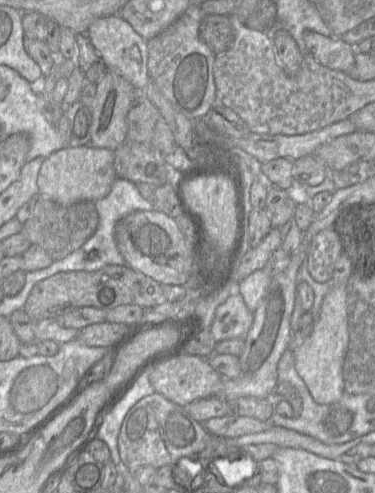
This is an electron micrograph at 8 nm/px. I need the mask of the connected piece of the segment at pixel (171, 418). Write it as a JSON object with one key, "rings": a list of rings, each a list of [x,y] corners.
{"rings":[[[153,393],[149,396],[146,396],[142,399],[140,399],[126,414],[123,423],[121,425],[121,429],[118,436],[118,449],[120,454],[121,462],[124,466],[126,466],[130,471],[135,471],[137,468],[143,467],[143,466],[153,466],[157,469],[161,468],[162,466],[166,466],[169,464],[176,463],[180,458],[182,457],[193,457],[197,456],[201,451],[204,450],[206,445],[209,441],[211,441],[211,437],[218,437],[213,436],[211,433],[209,433],[203,426],[203,423],[200,423],[193,419],[189,413],[187,412],[186,408],[183,406],[180,406],[178,404],[173,403],[172,401],[168,400],[164,396],[162,396],[159,393]]]}

